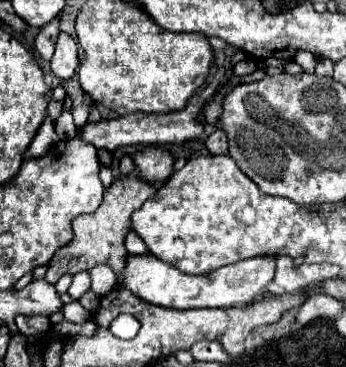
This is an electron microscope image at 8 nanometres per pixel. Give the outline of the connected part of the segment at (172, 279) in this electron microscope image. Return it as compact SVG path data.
M129 255L127 267L117 275L117 287L129 289L133 295L145 299L147 303L175 309L195 309L195 307L241 307L255 301L275 275L275 259L253 257L233 265L219 267L209 275L185 275L151 255Z

